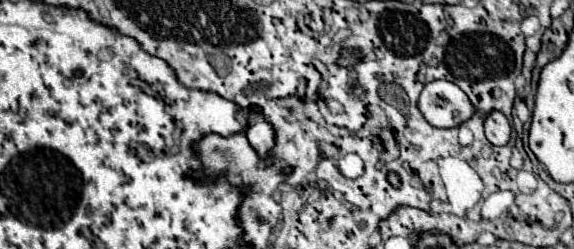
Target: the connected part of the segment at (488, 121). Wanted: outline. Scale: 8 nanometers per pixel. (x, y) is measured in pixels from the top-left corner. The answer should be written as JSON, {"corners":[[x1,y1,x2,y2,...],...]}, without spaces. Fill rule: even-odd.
{"corners":[[492,110,492,112,486,114,486,118,484,118,484,130,486,130,486,138,494,146,508,144,510,132,512,132,508,118,502,112,498,112,498,110]]}

